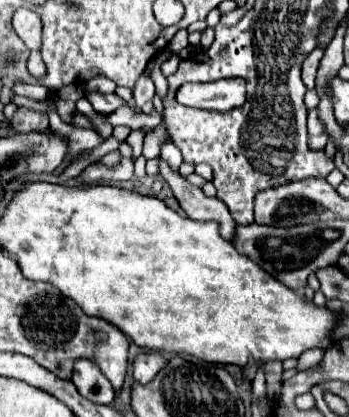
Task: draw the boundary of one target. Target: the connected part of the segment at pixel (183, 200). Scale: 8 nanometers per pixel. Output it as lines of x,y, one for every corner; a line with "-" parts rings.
160,159
158,167
160,167
160,175
168,181
176,201
180,203
180,207
186,211
190,219
216,221
220,223
220,235
224,235
224,239
232,239
232,231
236,229
236,223
220,199
206,197
200,187
190,185
180,173
172,171
166,161

